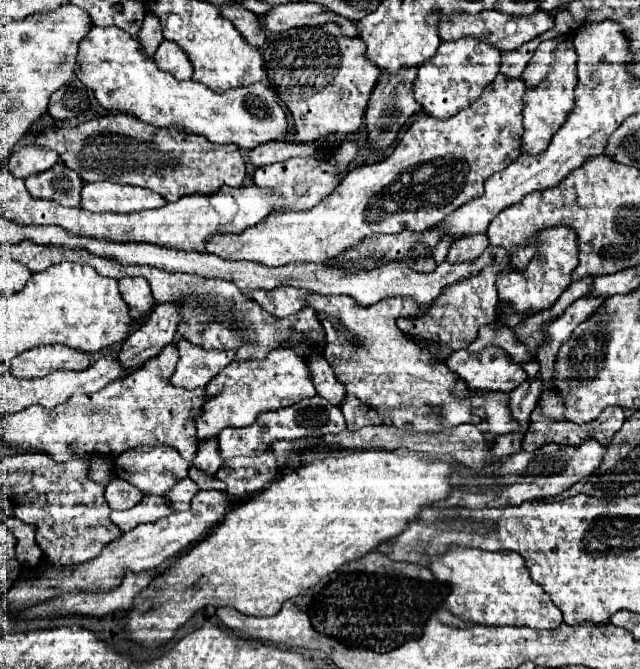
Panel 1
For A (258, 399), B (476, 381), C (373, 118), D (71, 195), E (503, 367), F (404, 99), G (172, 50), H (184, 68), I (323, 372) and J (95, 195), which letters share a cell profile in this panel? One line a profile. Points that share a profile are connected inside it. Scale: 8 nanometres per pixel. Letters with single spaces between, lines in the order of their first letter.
A
B E
C F
D
G H
I
J

